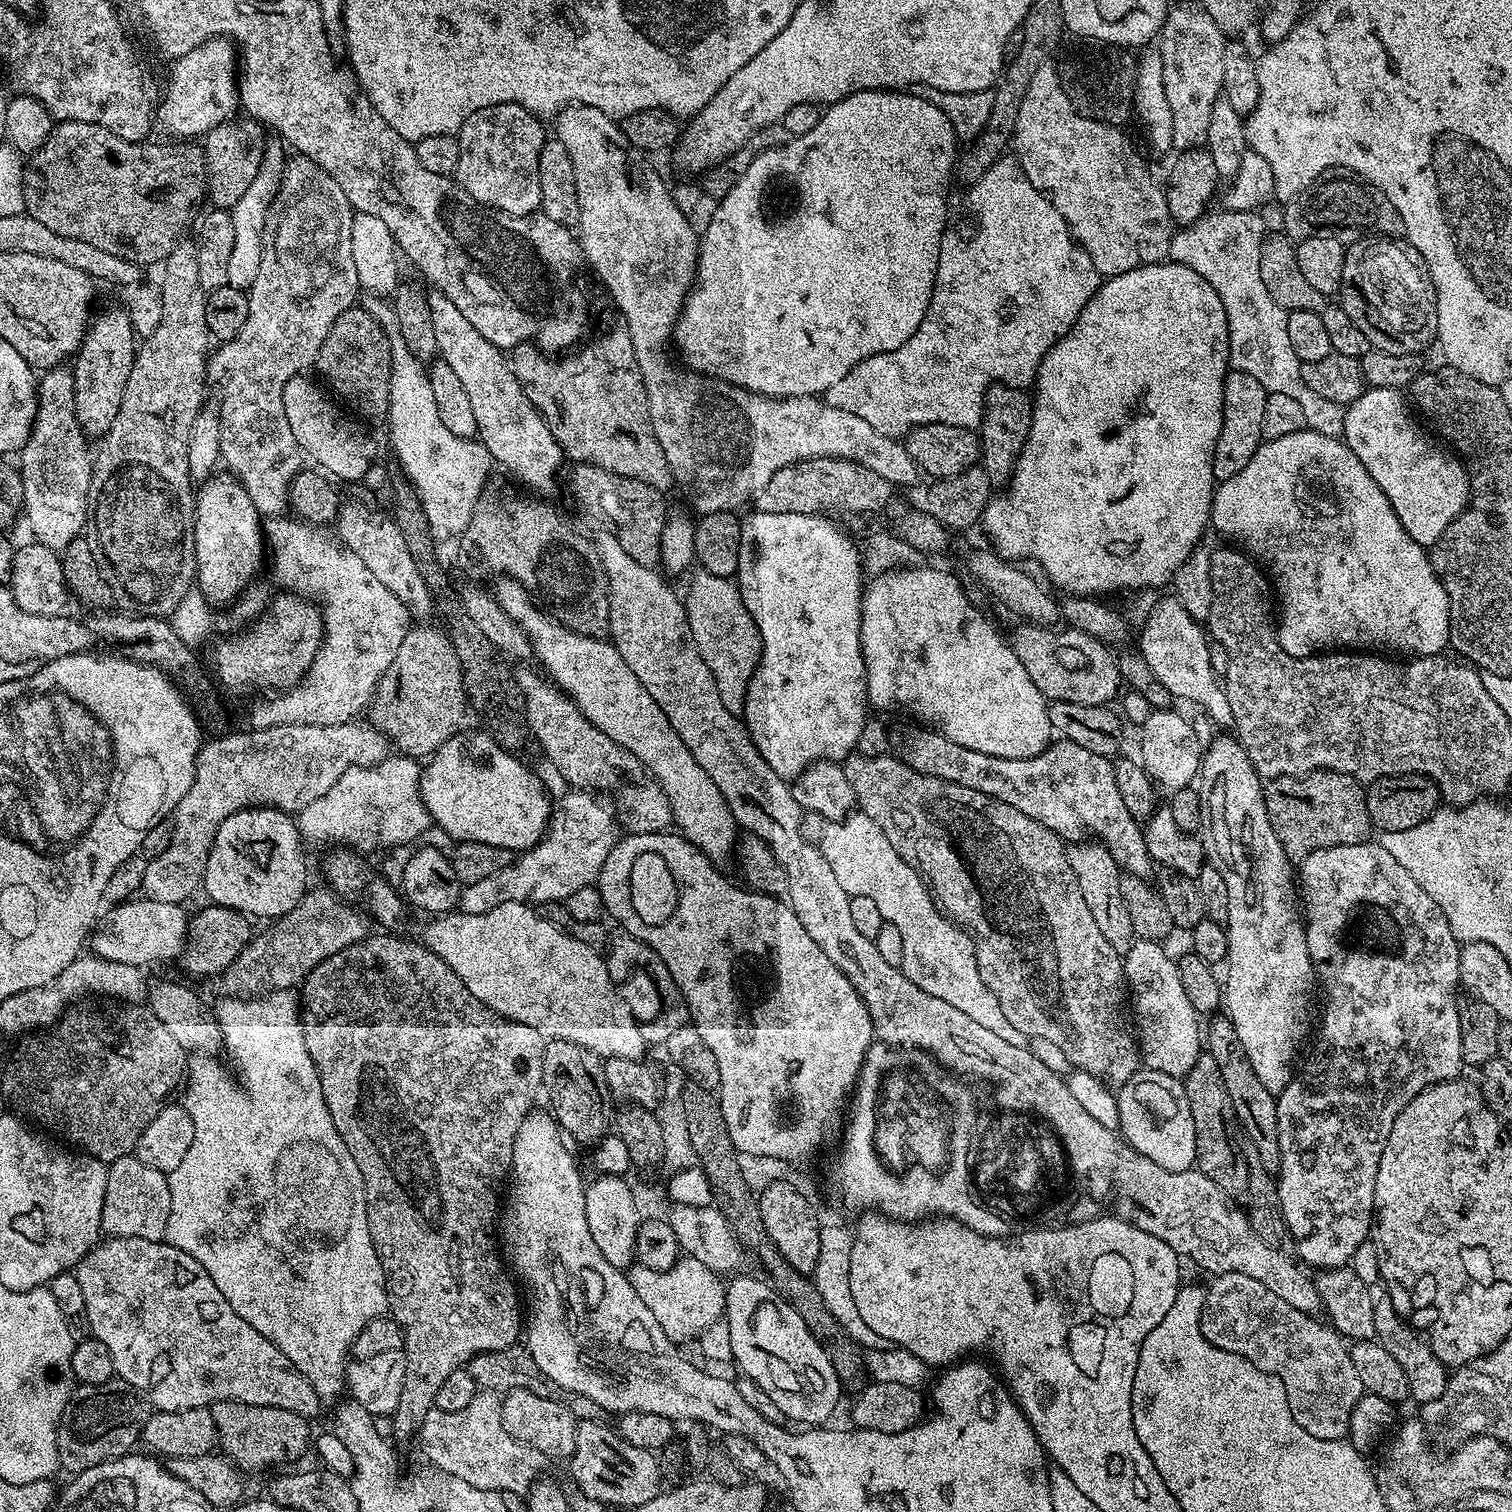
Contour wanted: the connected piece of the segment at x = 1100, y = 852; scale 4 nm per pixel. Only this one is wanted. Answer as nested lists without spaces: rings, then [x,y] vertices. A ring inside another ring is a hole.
[[[1076,842],[1068,848],[1068,861],[1074,876],[1078,878],[1078,887],[1082,890],[1082,898],[1086,898],[1090,915],[1094,922],[1098,922],[1098,930],[1102,930],[1106,942],[1110,942],[1110,946],[1114,946],[1117,952],[1127,952],[1137,937],[1119,885],[1122,870],[1114,862],[1110,850],[1106,850],[1106,846],[1099,842]]]

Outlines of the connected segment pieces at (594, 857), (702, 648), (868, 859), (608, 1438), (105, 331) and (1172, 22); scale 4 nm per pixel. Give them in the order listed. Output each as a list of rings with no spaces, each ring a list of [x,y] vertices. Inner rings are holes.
[[[568,790],[560,801],[550,808],[550,819],[544,836],[532,848],[526,848],[513,859],[511,864],[503,864],[487,878],[479,882],[470,882],[460,889],[459,911],[466,914],[486,914],[486,910],[494,910],[494,906],[502,906],[506,902],[518,902],[535,906],[551,900],[564,901],[574,894],[574,890],[582,890],[582,886],[596,884],[600,879],[600,871],[610,850],[618,839],[618,821],[613,809],[610,810],[599,795],[588,790]]]
[[[696,570],[688,584],[686,607],[690,630],[703,662],[718,686],[718,698],[732,716],[743,717],[746,690],[760,661],[760,635],[750,610],[742,602],[742,594],[735,579],[718,577],[703,570]]]
[[[859,810],[828,823],[832,824],[821,830],[818,839],[820,853],[830,862],[838,886],[842,886],[848,896],[871,898],[878,910],[882,910],[884,922],[898,926],[903,941],[900,968],[906,978],[910,978],[914,986],[926,990],[926,994],[956,1004],[962,1014],[974,1018],[974,1022],[986,1026],[986,1030],[994,1030],[994,1034],[999,1034],[1006,1042],[1024,1044],[1026,1037],[1006,1022],[998,998],[990,994],[986,982],[982,982],[978,974],[971,936],[941,911],[920,873],[890,846],[890,838],[886,838],[884,831]]]
[[[581,1419],[576,1425],[576,1451],[570,1457],[572,1476],[589,1500],[597,1500],[615,1508],[635,1510],[662,1490],[660,1461],[647,1448],[630,1446],[615,1431],[596,1420]]]
[[[123,306],[108,308],[105,312],[97,311],[91,317],[88,332],[80,343],[80,350],[74,357],[70,371],[74,378],[74,410],[78,422],[82,426],[85,436],[99,438],[106,430],[110,430],[110,422],[118,418],[118,406],[122,406],[122,394],[126,386],[126,378],[130,378],[130,366],[134,366],[138,337],[132,330],[132,323],[128,317],[128,310]]]
[[[1173,3],[1169,7],[1168,16],[1160,28],[1158,51],[1162,58],[1166,102],[1170,102],[1170,114],[1174,118],[1173,149],[1199,148],[1205,143],[1210,114],[1224,90],[1222,54],[1225,43],[1225,32],[1216,23],[1216,17],[1205,10],[1203,3]]]

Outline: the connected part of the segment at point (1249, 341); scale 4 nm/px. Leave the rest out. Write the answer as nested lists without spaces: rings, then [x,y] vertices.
[[[1224,296],[1228,319],[1228,363],[1235,371],[1250,374],[1258,378],[1266,391],[1274,394],[1287,394],[1289,398],[1298,398],[1306,414],[1306,422],[1311,431],[1337,438],[1344,435],[1345,405],[1330,402],[1310,390],[1300,377],[1300,359],[1290,346],[1290,333],[1286,330],[1288,313],[1280,316],[1282,306],[1272,308],[1268,296]]]

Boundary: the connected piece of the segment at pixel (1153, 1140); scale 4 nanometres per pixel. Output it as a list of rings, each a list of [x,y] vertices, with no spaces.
[[[1144,1068],[1119,1085],[1115,1097],[1120,1119],[1118,1132],[1125,1144],[1162,1166],[1162,1170],[1181,1172],[1196,1164],[1194,1118],[1190,1118],[1190,1102],[1181,1077]]]

